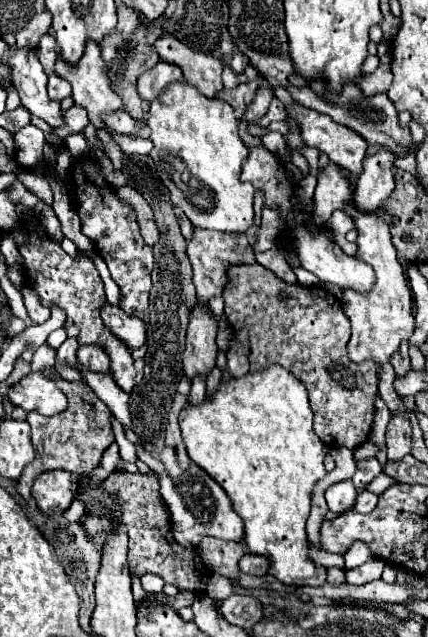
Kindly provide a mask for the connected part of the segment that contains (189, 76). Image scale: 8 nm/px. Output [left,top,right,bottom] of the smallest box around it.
[152,33,224,97]

